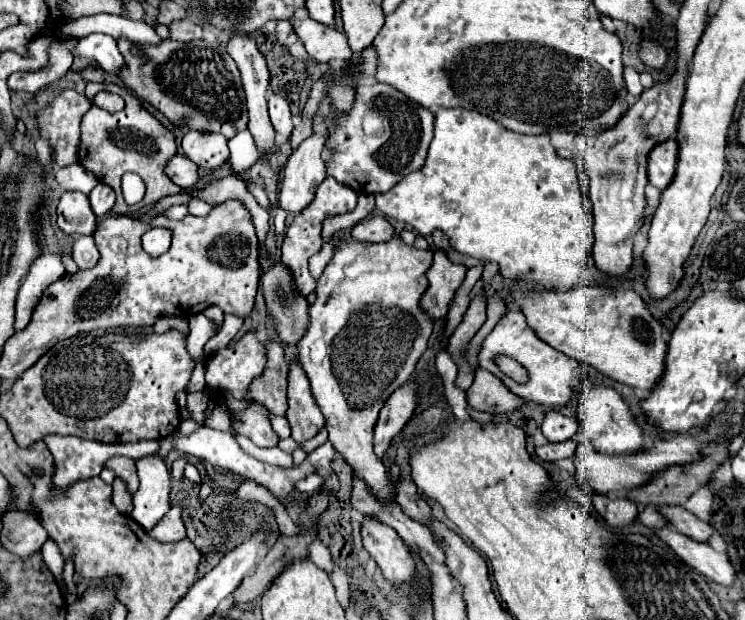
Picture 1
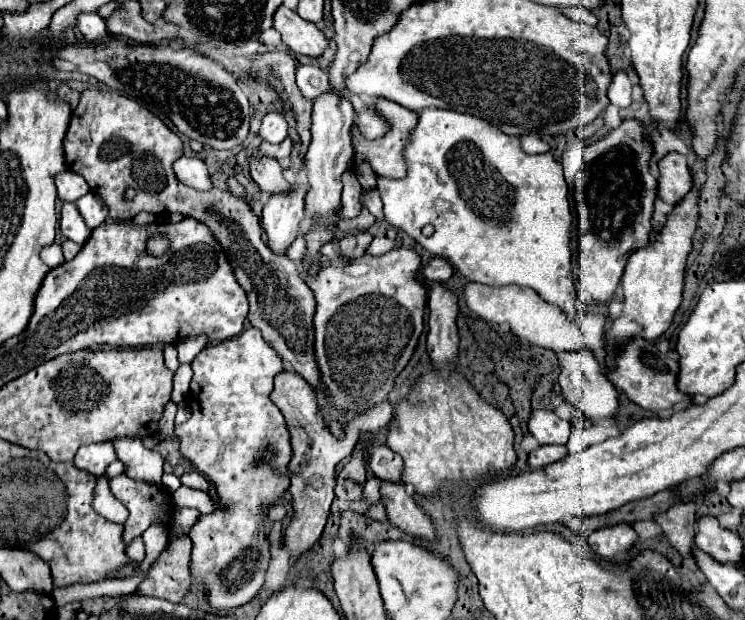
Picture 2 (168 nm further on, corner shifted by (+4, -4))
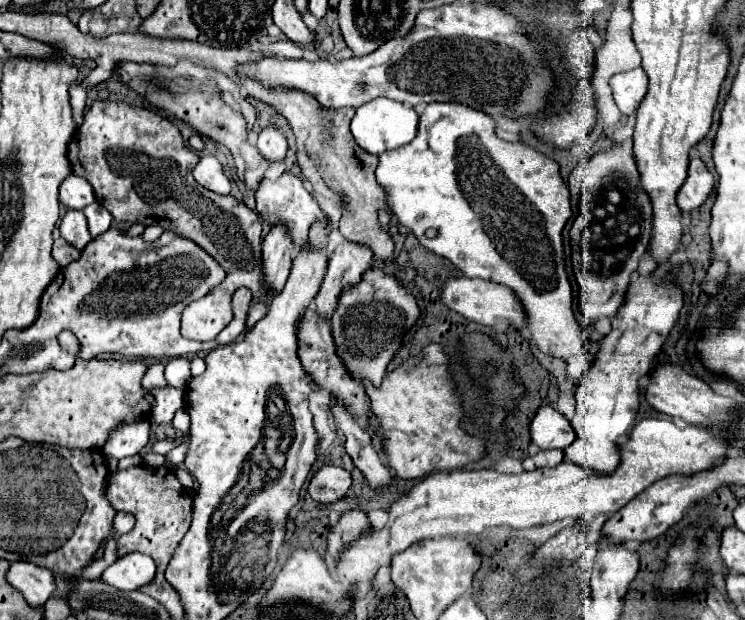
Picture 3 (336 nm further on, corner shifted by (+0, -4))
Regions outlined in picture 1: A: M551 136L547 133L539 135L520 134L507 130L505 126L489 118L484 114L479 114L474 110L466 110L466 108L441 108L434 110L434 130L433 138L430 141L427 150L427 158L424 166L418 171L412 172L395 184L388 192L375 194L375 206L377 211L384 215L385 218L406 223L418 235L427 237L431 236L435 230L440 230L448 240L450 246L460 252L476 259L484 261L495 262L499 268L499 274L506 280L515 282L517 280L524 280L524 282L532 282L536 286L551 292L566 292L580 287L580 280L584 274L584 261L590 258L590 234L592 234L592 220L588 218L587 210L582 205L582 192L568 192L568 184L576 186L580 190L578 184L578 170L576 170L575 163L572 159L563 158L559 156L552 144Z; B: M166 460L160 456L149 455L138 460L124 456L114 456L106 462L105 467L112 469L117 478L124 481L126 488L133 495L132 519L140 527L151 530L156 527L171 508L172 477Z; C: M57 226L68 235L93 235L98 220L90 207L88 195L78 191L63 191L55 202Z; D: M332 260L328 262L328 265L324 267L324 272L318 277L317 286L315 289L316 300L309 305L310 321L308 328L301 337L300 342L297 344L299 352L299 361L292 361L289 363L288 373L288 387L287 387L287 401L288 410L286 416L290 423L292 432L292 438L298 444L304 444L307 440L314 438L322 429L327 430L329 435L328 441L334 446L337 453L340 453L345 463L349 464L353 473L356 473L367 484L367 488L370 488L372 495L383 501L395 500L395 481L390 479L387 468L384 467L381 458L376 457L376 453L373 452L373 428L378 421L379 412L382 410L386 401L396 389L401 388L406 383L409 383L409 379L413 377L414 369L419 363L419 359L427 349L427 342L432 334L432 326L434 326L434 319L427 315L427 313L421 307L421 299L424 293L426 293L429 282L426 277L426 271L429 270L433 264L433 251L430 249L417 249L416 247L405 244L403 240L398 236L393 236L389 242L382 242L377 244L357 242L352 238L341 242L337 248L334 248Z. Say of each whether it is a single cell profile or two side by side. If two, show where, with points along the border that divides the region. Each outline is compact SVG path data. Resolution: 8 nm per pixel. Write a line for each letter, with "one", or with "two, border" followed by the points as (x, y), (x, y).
A: one
B: two, border (135, 461), (138, 487), (133, 495)
C: one
D: two, border (299, 361), (308, 380), (311, 395), (323, 416), (325, 428)

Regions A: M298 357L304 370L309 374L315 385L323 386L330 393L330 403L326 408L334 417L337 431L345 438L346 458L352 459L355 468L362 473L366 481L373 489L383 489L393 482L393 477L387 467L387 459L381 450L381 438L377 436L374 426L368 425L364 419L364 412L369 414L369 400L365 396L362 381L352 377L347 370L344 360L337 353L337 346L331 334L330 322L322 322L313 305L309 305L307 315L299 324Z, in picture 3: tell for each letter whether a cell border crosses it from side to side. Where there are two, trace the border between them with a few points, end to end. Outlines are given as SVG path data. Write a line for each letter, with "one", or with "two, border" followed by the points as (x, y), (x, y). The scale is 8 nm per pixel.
A: two, border (330, 395), (336, 396), (368, 432), (372, 443), (377, 448), (380, 459), (385, 464)

